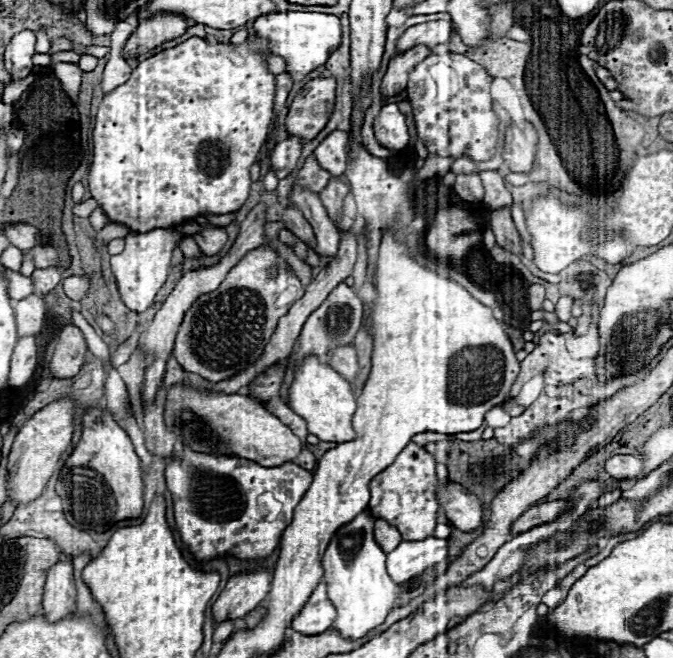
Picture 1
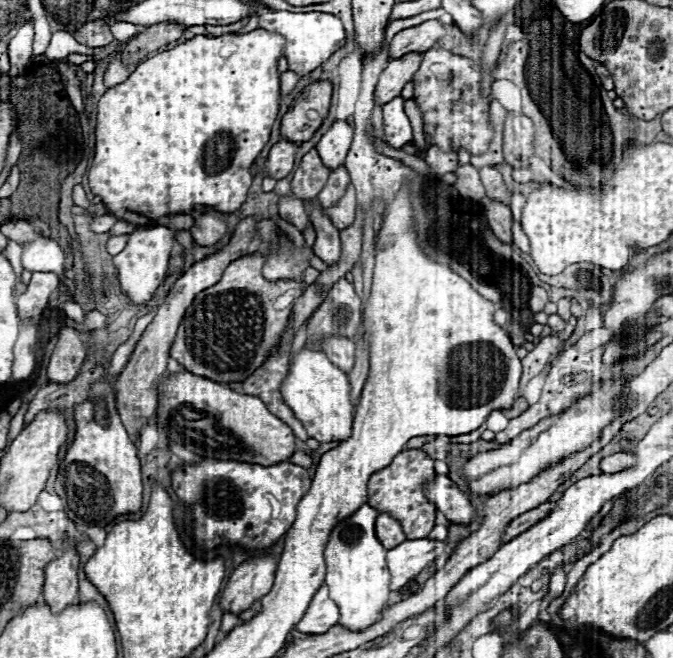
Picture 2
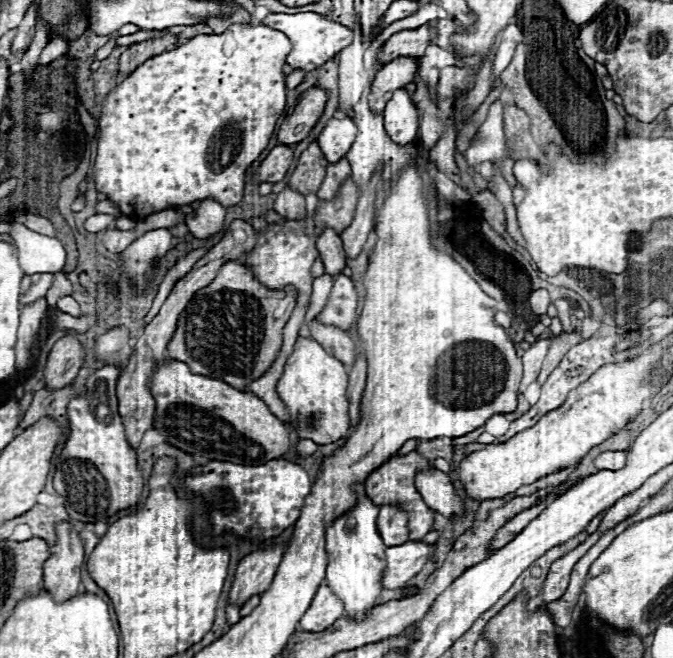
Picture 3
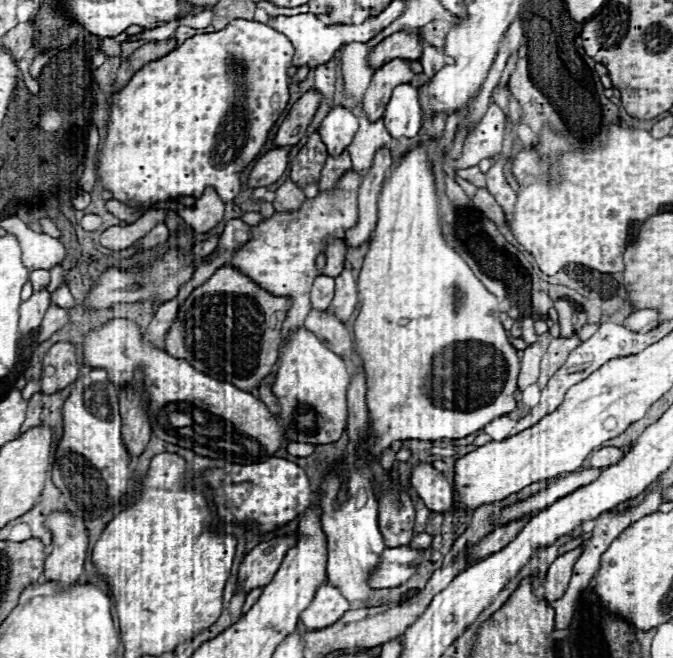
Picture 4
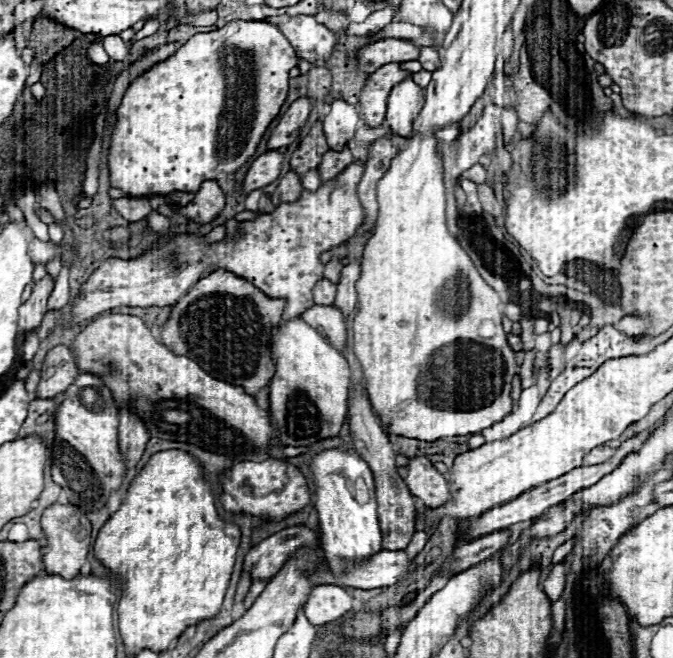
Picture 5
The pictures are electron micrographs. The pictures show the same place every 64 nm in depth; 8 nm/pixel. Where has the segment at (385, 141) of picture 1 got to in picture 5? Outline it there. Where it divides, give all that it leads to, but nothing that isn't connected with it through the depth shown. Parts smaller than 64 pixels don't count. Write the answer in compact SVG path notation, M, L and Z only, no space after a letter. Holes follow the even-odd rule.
M406 78L404 82L396 84L388 98L386 122L392 128L392 134L408 138L412 134L412 122L420 114L424 106L424 90Z

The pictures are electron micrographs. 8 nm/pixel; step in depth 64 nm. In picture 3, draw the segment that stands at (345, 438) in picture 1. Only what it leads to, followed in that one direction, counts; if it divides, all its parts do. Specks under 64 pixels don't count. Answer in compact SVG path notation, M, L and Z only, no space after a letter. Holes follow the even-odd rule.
M298 338L294 352L284 366L284 374L278 382L276 392L290 410L290 418L296 420L290 424L292 436L308 438L316 444L330 444L344 438L350 430L348 416L348 374L342 362L328 356L324 348L312 338Z

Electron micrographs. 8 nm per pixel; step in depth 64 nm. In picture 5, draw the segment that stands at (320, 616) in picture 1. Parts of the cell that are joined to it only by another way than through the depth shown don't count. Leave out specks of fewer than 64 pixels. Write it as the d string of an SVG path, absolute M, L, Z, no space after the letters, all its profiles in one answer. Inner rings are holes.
M316 586L304 606L306 618L312 626L324 626L342 618L352 610L352 596L342 586Z

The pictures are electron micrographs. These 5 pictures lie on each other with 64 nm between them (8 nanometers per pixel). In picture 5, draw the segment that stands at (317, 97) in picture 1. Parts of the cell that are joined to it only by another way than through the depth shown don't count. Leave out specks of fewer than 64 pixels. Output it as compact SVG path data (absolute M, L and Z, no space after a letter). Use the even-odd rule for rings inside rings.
M308 96L298 98L288 108L288 112L280 118L280 124L274 128L274 132L268 140L268 148L276 150L276 148L282 148L282 146L296 142L300 136L300 130L304 128L306 120L310 116L310 110L312 110L312 98L308 98Z

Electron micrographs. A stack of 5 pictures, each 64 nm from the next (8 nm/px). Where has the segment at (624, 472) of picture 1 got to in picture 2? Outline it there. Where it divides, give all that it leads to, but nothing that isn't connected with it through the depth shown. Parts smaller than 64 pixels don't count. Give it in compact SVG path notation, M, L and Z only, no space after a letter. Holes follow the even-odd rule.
M624 452L606 456L606 458L600 462L600 470L602 470L604 474L616 474L616 472L628 470L628 468L632 468L632 466L636 466L634 454L624 454Z

